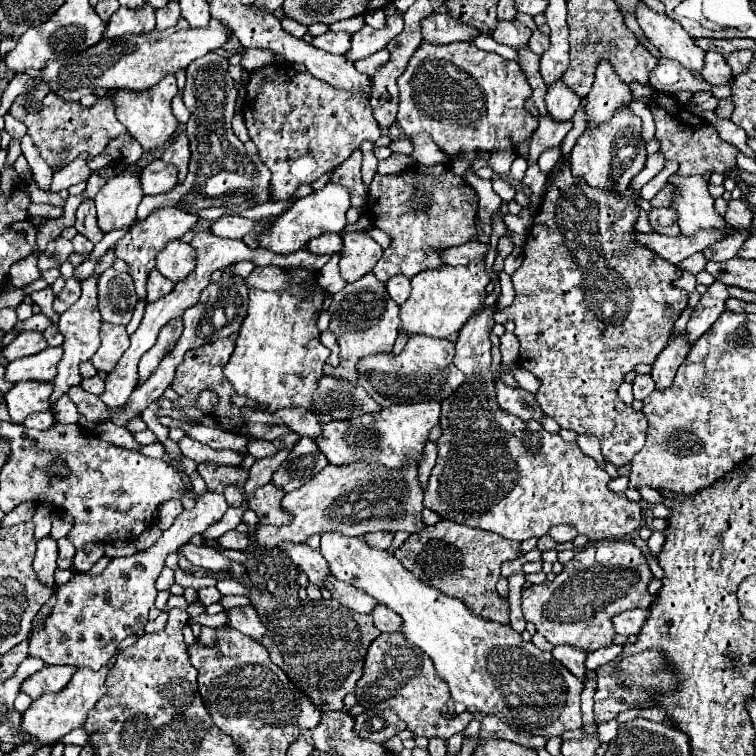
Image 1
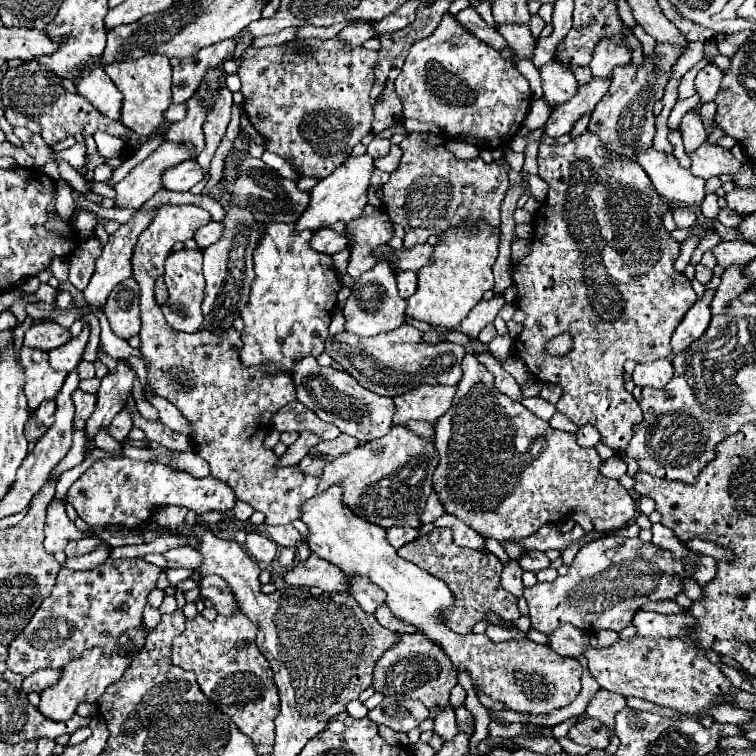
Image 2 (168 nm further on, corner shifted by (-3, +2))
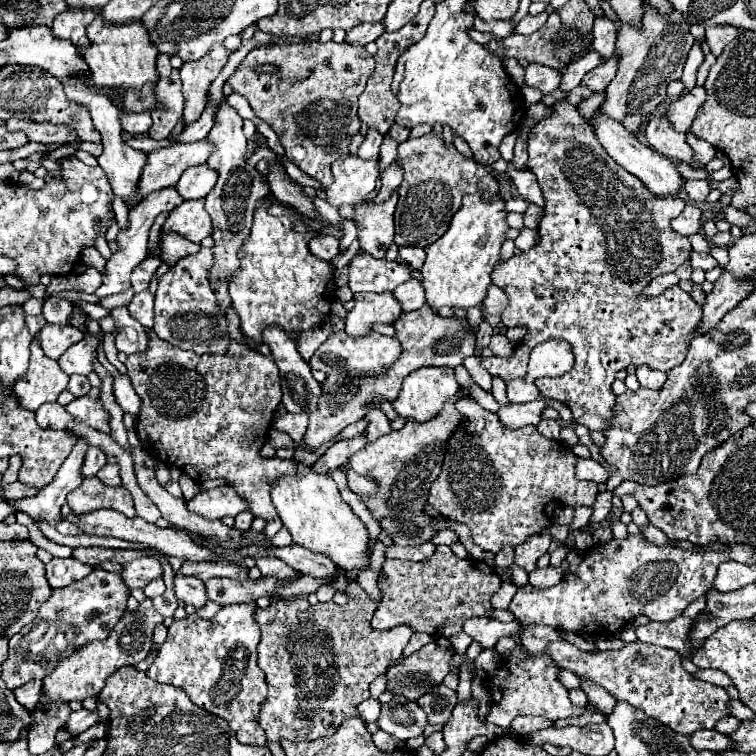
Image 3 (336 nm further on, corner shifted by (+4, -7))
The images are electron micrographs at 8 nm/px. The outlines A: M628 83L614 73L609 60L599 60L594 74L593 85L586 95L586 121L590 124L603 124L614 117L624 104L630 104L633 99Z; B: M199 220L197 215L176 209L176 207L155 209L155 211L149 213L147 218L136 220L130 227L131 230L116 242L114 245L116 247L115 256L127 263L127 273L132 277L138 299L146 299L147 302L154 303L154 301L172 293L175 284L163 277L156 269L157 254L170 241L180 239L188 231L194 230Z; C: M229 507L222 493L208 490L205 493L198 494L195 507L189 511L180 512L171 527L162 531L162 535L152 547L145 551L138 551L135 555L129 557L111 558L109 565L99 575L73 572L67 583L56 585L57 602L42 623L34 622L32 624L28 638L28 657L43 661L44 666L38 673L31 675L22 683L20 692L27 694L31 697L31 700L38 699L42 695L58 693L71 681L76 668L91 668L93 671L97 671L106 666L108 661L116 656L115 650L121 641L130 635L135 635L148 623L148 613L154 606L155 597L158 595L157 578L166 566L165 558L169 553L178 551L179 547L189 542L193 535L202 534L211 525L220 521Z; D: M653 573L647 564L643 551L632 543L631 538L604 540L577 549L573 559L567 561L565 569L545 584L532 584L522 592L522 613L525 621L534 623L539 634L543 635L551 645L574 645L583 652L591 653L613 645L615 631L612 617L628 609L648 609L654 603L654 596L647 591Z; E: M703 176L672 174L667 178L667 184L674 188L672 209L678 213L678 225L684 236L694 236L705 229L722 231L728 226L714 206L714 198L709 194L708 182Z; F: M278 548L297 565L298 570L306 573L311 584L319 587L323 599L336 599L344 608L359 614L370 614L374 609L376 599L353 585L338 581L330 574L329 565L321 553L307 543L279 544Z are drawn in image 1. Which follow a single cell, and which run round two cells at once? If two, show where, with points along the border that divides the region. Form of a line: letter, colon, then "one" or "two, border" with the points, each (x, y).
A: one
B: two, border (155, 267), (148, 274), (145, 282), (146, 298)
C: two, border (44, 665), (67, 664), (75, 668)
D: one
E: one
F: two, border (330, 574), (323, 582), (323, 585), (332, 598)

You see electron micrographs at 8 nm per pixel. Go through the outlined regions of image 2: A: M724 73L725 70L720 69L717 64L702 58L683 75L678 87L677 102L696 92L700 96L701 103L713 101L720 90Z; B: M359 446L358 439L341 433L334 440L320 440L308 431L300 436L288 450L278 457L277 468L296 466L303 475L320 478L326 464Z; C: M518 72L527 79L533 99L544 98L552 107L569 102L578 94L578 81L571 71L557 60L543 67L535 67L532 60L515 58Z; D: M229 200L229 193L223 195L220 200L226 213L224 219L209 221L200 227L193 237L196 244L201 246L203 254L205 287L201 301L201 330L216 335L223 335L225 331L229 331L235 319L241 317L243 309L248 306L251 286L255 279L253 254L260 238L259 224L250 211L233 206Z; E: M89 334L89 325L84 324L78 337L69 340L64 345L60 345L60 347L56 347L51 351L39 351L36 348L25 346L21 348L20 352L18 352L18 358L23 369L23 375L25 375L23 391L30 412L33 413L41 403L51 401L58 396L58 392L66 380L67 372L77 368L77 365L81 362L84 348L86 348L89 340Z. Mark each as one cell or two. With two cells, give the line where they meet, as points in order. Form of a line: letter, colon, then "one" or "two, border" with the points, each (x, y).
A: two, border (709, 62), (695, 76), (694, 86), (696, 91)
B: two, border (320, 442), (314, 444), (294, 465)
C: two, border (539, 68), (538, 72), (543, 97)
D: two, border (220, 222), (224, 228), (222, 235), (217, 241), (209, 244), (202, 250)
E: two, border (47, 351), (48, 364), (55, 370), (64, 370), (66, 372)

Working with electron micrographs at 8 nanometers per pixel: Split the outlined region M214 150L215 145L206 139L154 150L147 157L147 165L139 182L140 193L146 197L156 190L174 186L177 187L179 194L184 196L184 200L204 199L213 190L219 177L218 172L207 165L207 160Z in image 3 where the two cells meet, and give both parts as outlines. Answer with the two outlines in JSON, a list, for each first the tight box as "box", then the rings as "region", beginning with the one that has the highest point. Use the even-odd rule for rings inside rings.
[{"box":[139,139,215,197],"region":[[[206,139],[154,150],[147,157],[147,165],[139,182],[140,193],[146,197],[156,190],[176,187],[187,168],[206,164],[214,150],[215,145]]]},{"box":[176,164,218,200],"region":[[[199,164],[199,166],[187,168],[176,187],[179,194],[184,196],[184,200],[204,199],[215,187],[218,177],[218,172],[210,168],[210,165]]]}]

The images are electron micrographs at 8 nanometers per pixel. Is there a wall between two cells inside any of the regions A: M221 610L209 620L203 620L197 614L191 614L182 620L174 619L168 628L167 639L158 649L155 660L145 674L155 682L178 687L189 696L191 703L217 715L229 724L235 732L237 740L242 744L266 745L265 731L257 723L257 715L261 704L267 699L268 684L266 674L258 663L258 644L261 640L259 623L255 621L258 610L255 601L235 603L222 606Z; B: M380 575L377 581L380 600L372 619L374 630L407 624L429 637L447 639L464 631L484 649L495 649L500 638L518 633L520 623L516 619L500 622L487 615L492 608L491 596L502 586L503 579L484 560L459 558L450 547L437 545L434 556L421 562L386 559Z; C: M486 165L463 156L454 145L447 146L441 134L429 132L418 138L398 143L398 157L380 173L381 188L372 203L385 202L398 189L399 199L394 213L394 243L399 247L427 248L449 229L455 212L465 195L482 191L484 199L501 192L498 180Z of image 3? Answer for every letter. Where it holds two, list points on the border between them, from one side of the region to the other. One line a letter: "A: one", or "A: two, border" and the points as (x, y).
A: one
B: two, border (486, 615), (468, 618), (462, 624), (462, 630)
C: two, border (396, 158), (403, 171), (398, 189)

